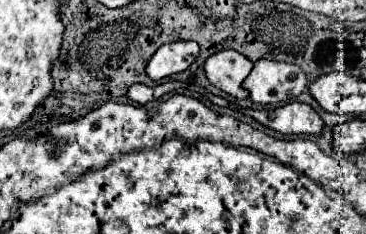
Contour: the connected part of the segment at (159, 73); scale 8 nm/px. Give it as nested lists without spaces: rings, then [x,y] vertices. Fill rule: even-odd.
[[[179,41],[167,43],[155,51],[155,55],[147,63],[147,75],[153,81],[161,81],[173,73],[185,71],[199,53],[199,45],[195,41]]]

